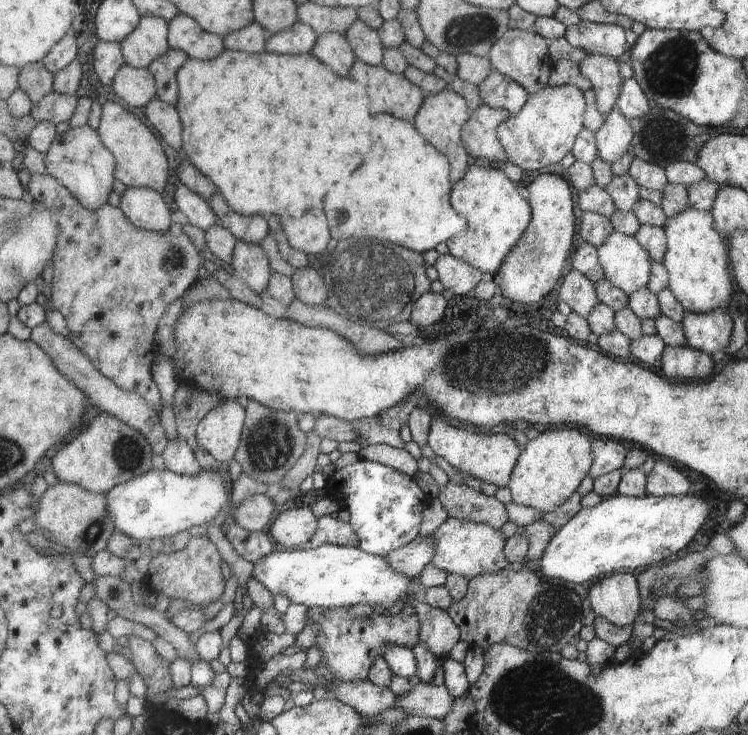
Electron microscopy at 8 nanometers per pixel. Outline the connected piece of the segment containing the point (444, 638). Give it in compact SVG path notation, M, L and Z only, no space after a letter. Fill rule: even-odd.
M420 596L412 602L412 606L419 618L420 643L424 643L435 657L442 658L461 640L459 626L447 610L430 606Z

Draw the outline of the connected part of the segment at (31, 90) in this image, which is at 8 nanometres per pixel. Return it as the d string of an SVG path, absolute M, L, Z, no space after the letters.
M42 62L27 64L20 69L19 86L33 103L53 91L53 74Z

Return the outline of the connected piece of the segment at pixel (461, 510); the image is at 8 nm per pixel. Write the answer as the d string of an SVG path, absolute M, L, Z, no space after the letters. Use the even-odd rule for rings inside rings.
M449 480L439 488L437 497L449 518L486 523L497 529L509 520L505 504L464 483Z

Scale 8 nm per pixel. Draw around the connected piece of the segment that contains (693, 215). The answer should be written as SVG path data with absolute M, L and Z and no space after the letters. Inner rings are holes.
M686 207L680 214L667 218L662 228L667 238L666 254L663 260L669 274L667 287L674 293L678 302L686 311L695 313L714 311L718 307L727 309L730 296L732 296L732 277L730 276L730 264L728 264L729 246L724 244L722 234L716 230L711 212Z

